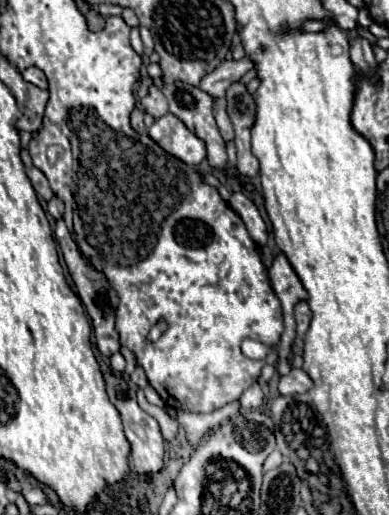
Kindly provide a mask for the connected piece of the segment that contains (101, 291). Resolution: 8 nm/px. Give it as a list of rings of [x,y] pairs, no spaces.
[[[57,219],[57,223],[55,223],[55,237],[57,237],[59,245],[61,245],[63,259],[65,259],[65,263],[67,263],[67,269],[69,269],[71,277],[73,277],[73,283],[75,283],[75,287],[77,287],[77,295],[79,295],[79,299],[81,299],[81,303],[83,303],[87,315],[89,315],[91,321],[93,321],[93,331],[95,331],[95,341],[97,341],[99,355],[101,355],[101,357],[111,357],[111,355],[119,353],[121,343],[119,343],[119,333],[117,333],[117,329],[115,329],[119,297],[117,297],[115,287],[107,281],[107,277],[105,277],[99,269],[95,269],[95,267],[79,253],[79,247],[75,245],[75,241],[73,241],[73,237],[71,237],[71,233],[69,233],[69,229],[67,229],[67,225],[65,225],[63,219]]]

